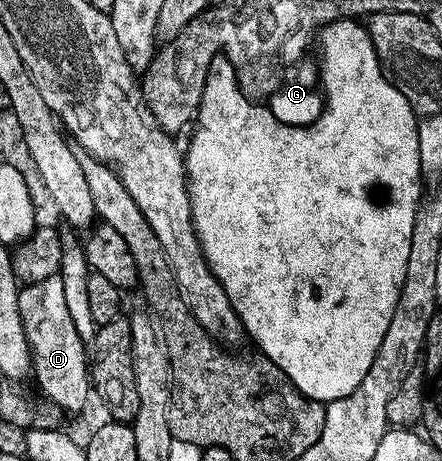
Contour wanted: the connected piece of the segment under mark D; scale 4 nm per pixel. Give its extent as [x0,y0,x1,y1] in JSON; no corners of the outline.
[17,276,91,414]

